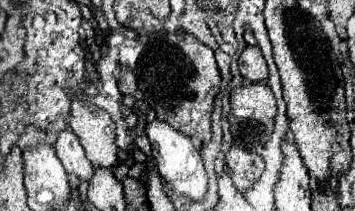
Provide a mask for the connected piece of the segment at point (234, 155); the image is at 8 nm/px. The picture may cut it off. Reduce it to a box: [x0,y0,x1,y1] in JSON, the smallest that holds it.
[225,147,265,193]

